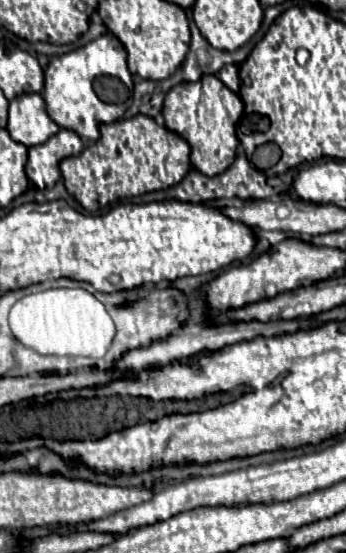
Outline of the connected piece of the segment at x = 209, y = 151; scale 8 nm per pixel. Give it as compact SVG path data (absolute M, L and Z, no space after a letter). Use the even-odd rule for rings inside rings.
M203 75L195 83L181 83L173 87L163 101L165 127L191 145L191 163L203 175L223 173L235 159L239 139L235 135L235 123L243 113L243 101L229 87L223 87L215 75Z

